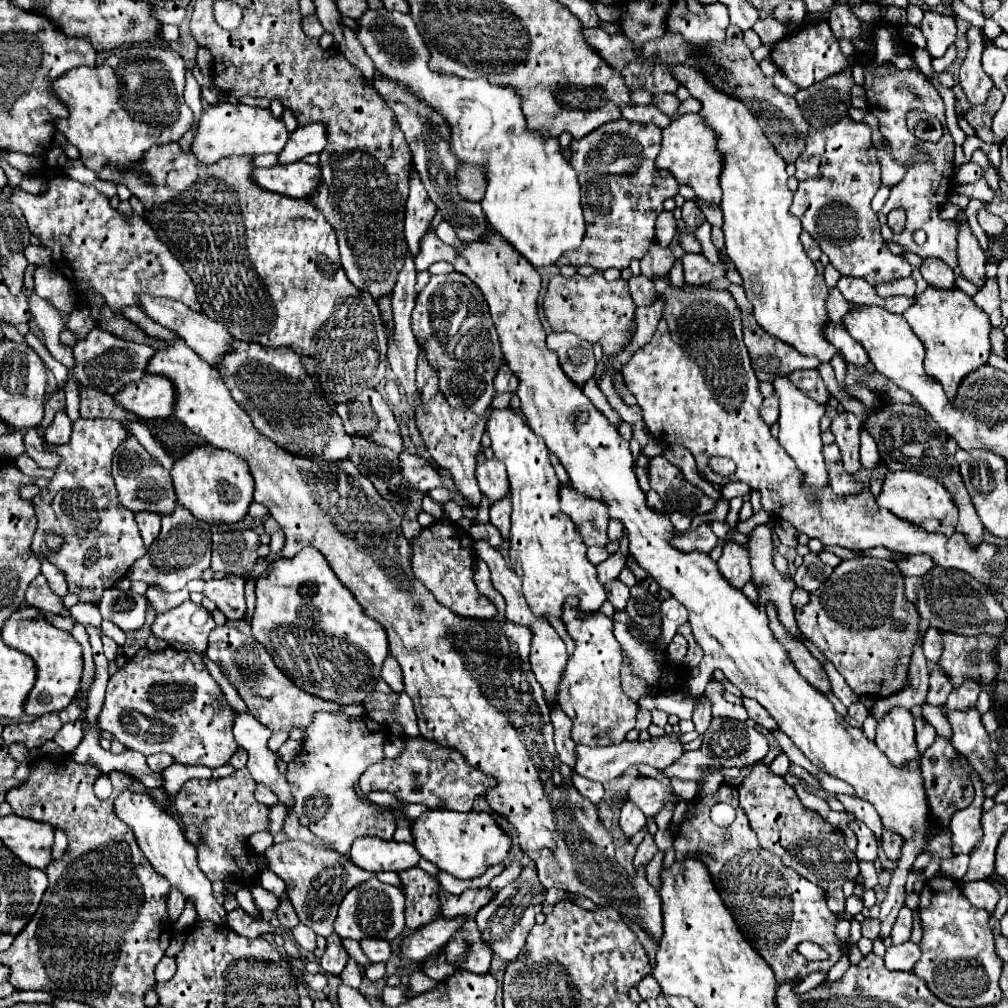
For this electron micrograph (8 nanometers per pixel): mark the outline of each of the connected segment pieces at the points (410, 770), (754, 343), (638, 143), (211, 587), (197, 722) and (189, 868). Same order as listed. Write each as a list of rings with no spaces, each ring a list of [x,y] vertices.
[[[406,739],[406,751],[396,759],[384,759],[382,763],[370,765],[360,779],[362,793],[370,793],[376,789],[384,789],[408,803],[420,803],[428,809],[436,809],[440,803],[452,811],[468,811],[472,809],[474,797],[484,795],[492,787],[498,785],[498,779],[492,775],[482,775],[482,771],[468,765],[462,755],[452,747],[442,747],[436,741],[428,739]]]
[[[730,285],[730,293],[734,295],[736,303],[740,305],[740,311],[742,311],[742,323],[744,323],[744,343],[748,347],[748,353],[750,353],[750,359],[752,359],[752,367],[756,371],[756,377],[758,381],[768,381],[768,383],[774,383],[776,377],[788,377],[792,371],[800,371],[800,369],[816,369],[820,363],[818,359],[810,359],[810,357],[804,357],[800,355],[794,347],[782,343],[780,339],[774,339],[770,335],[766,335],[766,331],[762,331],[762,327],[758,327],[754,315],[752,315],[752,307],[750,307],[750,301],[746,299],[744,295],[744,289],[740,285]]]
[[[620,119],[618,123],[608,123],[608,125],[598,127],[598,131],[592,131],[584,139],[572,141],[570,163],[576,169],[578,181],[582,185],[582,207],[584,207],[586,233],[578,249],[558,259],[556,263],[558,267],[592,265],[598,273],[602,273],[608,267],[624,269],[630,265],[632,259],[642,259],[642,255],[646,255],[648,247],[654,243],[656,217],[664,211],[662,203],[668,197],[674,197],[678,193],[676,179],[668,171],[656,167],[656,155],[660,151],[660,135],[662,131],[654,127],[652,123],[630,123],[626,119]]]
[[[226,575],[220,579],[210,579],[202,591],[204,597],[216,603],[216,607],[230,619],[240,621],[244,619],[246,601],[244,601],[244,577]]]
[[[148,647],[138,649],[136,655],[130,657],[126,665],[110,677],[104,707],[98,715],[98,727],[108,731],[128,749],[142,751],[144,755],[166,751],[176,763],[204,767],[226,765],[232,753],[238,749],[238,743],[234,743],[232,735],[232,723],[234,715],[230,715],[230,707],[224,701],[218,683],[206,671],[202,655],[190,655],[188,651],[176,651],[174,647],[162,651],[150,651]]]
[[[124,791],[116,797],[114,811],[116,811],[118,819],[122,819],[126,825],[132,827],[132,831],[138,839],[138,845],[140,845],[144,857],[152,863],[152,867],[162,877],[166,877],[170,881],[170,885],[176,887],[188,901],[194,903],[198,921],[212,921],[218,929],[222,929],[226,923],[226,909],[214,899],[210,881],[198,869],[194,845],[184,839],[180,825],[166,811],[160,811],[160,807],[156,803],[152,803],[152,799],[148,795],[136,795],[136,793]]]

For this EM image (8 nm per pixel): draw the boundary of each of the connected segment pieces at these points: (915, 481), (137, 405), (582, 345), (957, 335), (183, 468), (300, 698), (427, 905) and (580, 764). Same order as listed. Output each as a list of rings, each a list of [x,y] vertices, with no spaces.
[[[894,471],[888,473],[882,485],[882,495],[876,499],[876,503],[894,515],[908,519],[912,523],[918,523],[930,533],[944,533],[952,535],[958,523],[958,507],[952,499],[952,495],[946,491],[946,487],[928,475],[916,473],[916,471]]]
[[[148,373],[146,379],[122,387],[114,397],[126,411],[142,419],[164,419],[174,413],[176,387],[168,377]]]
[[[550,333],[546,341],[548,349],[558,355],[564,373],[576,385],[584,385],[594,375],[596,359],[592,345],[586,339],[580,339],[574,333]]]
[[[928,285],[922,295],[916,297],[916,303],[902,313],[916,335],[926,345],[926,373],[938,379],[950,399],[954,399],[958,383],[974,371],[974,367],[988,361],[990,353],[990,319],[988,315],[974,303],[970,295],[962,289],[942,289]]]
[[[212,445],[192,449],[174,463],[170,475],[178,503],[190,509],[194,517],[210,525],[230,525],[242,521],[248,515],[250,503],[254,501],[254,479],[250,475],[248,463],[242,463],[236,453],[226,449],[216,449]]]
[[[230,625],[216,627],[210,633],[208,651],[220,651],[220,657],[212,657],[212,659],[222,667],[222,671],[228,673],[230,681],[234,681],[234,689],[238,691],[240,699],[246,703],[250,715],[254,715],[264,727],[268,727],[274,733],[278,733],[278,731],[290,733],[292,729],[304,731],[316,713],[320,713],[320,711],[338,713],[344,709],[342,703],[320,699],[320,697],[310,695],[310,693],[302,691],[300,687],[296,687],[274,665],[270,653],[252,635],[244,635]]]
[[[420,867],[400,873],[406,895],[405,925],[412,931],[434,921],[440,913],[440,883]]]
[[[664,735],[664,737],[654,737],[648,741],[622,741],[620,745],[606,745],[606,747],[578,745],[576,751],[578,751],[578,761],[576,761],[574,771],[586,779],[608,783],[608,781],[616,779],[630,765],[646,763],[646,765],[652,765],[656,769],[668,767],[674,759],[678,759],[684,753],[684,743],[680,741],[680,737],[666,737]]]

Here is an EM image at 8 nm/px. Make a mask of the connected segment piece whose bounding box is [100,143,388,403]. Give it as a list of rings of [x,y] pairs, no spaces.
[[[168,143],[152,147],[146,153],[142,169],[150,173],[152,185],[146,185],[134,173],[114,175],[114,171],[102,171],[100,177],[130,185],[132,195],[144,203],[150,225],[174,255],[182,259],[184,271],[194,279],[204,313],[210,319],[218,319],[234,339],[262,347],[290,347],[300,355],[314,383],[336,403],[354,399],[386,377],[388,337],[378,305],[368,291],[360,291],[348,281],[340,265],[336,233],[308,199],[290,199],[262,189],[252,179],[254,161],[250,155],[226,157],[214,165],[202,165],[192,149],[184,151],[178,143]]]

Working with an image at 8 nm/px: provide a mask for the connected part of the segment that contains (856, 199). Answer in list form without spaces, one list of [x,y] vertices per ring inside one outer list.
[[[840,119],[834,127],[810,129],[804,153],[796,159],[796,179],[798,189],[794,193],[794,203],[790,213],[802,221],[802,227],[820,243],[822,251],[830,257],[830,263],[842,273],[852,277],[862,277],[870,285],[886,283],[892,279],[908,277],[912,273],[910,263],[894,255],[880,235],[878,215],[870,209],[870,201],[880,187],[880,165],[876,159],[876,149],[870,141],[870,129],[864,123],[852,119]]]

